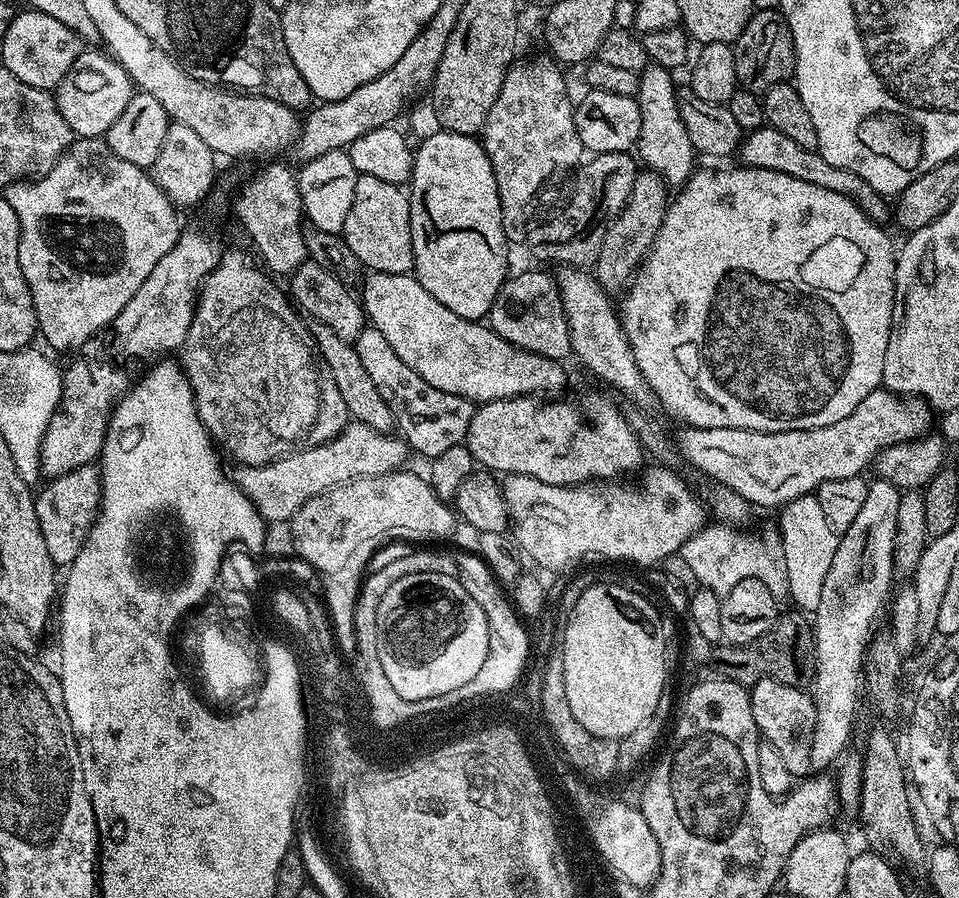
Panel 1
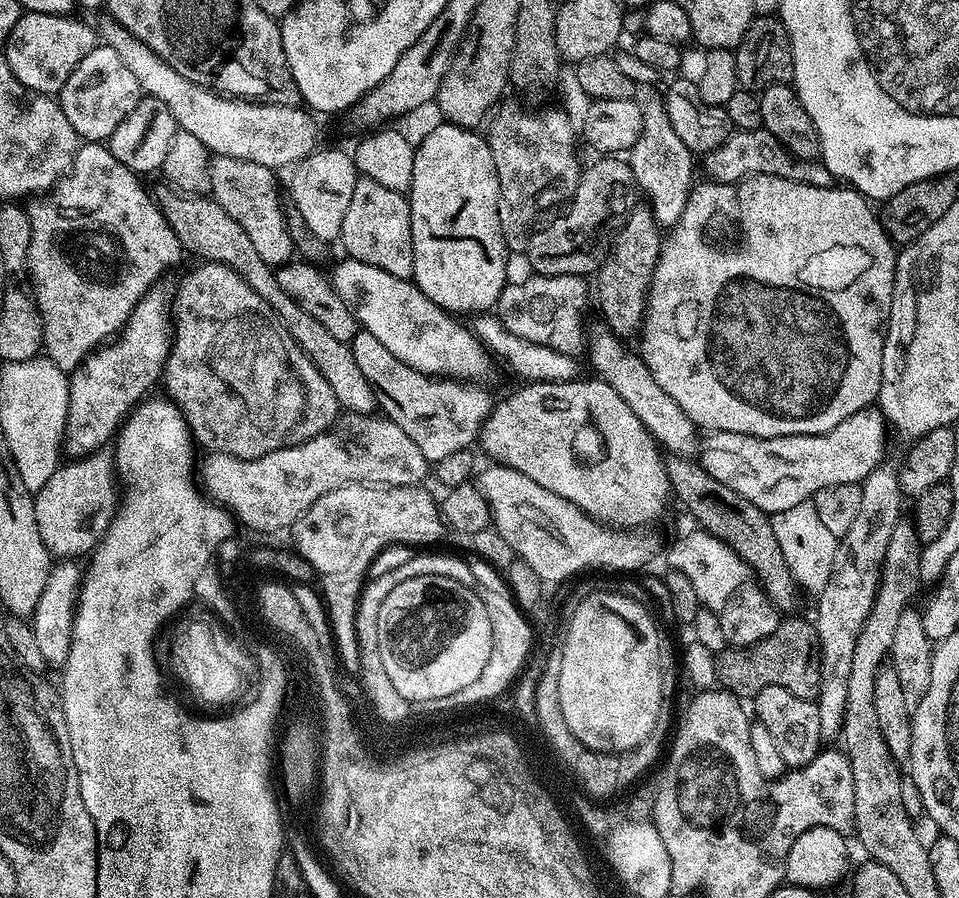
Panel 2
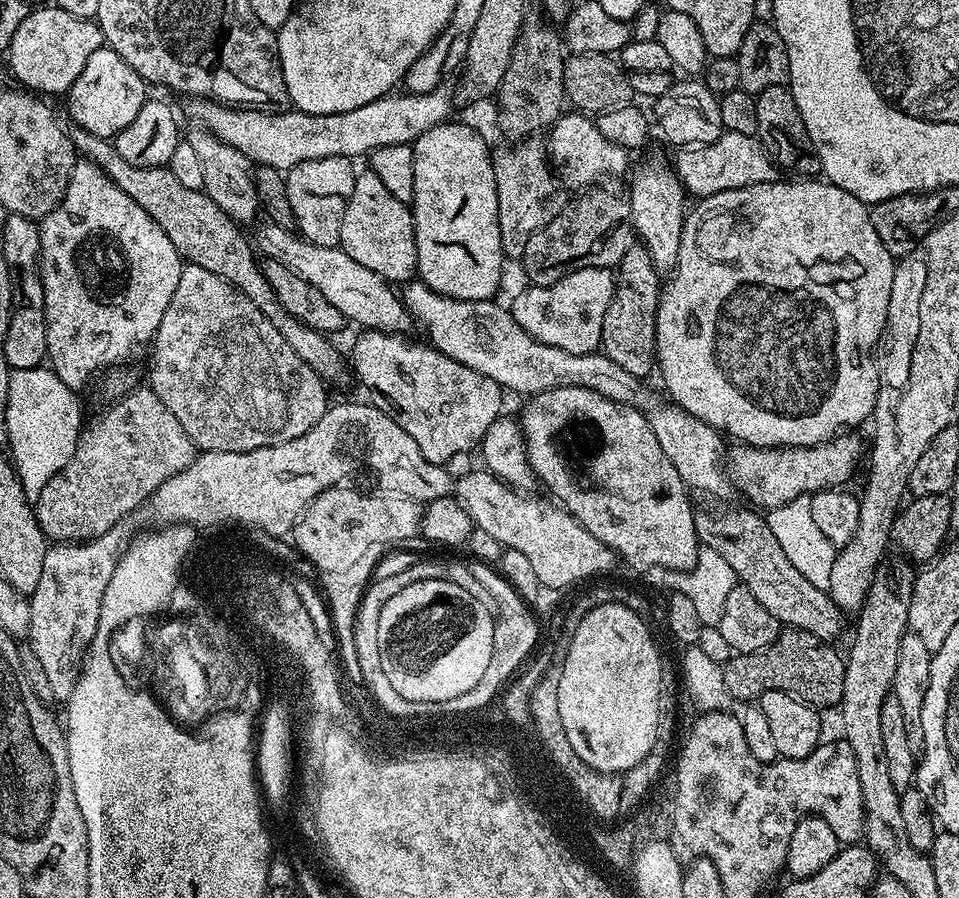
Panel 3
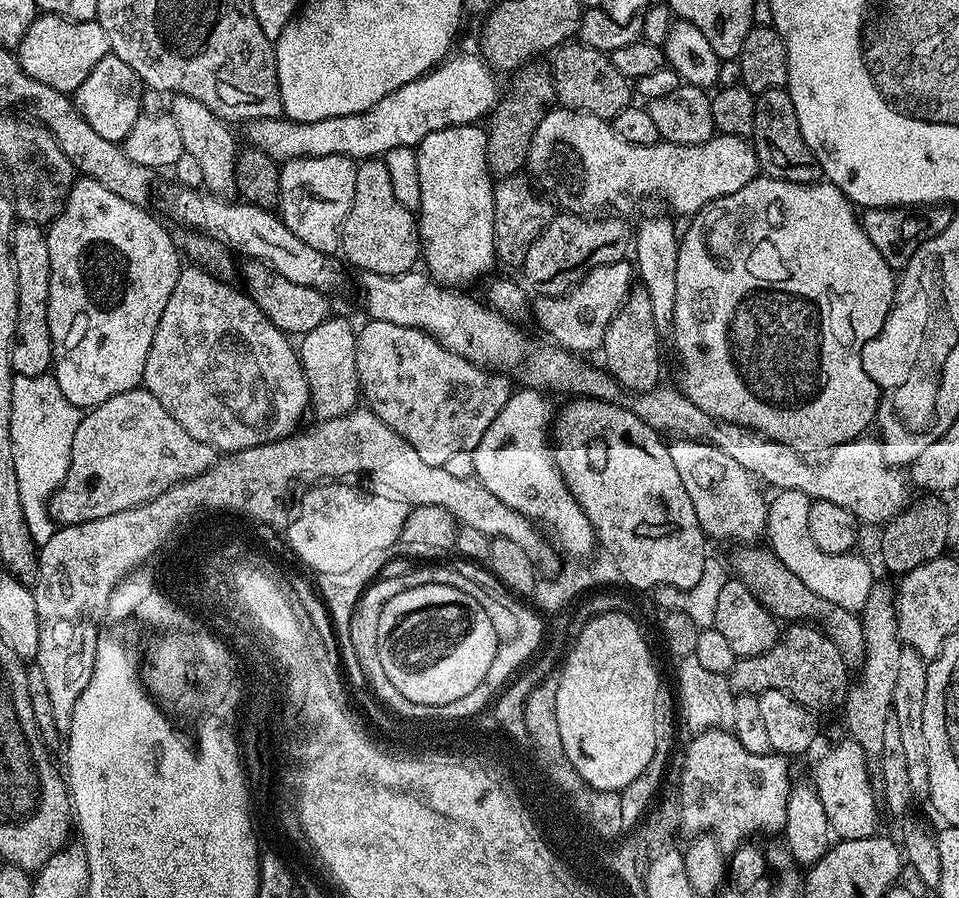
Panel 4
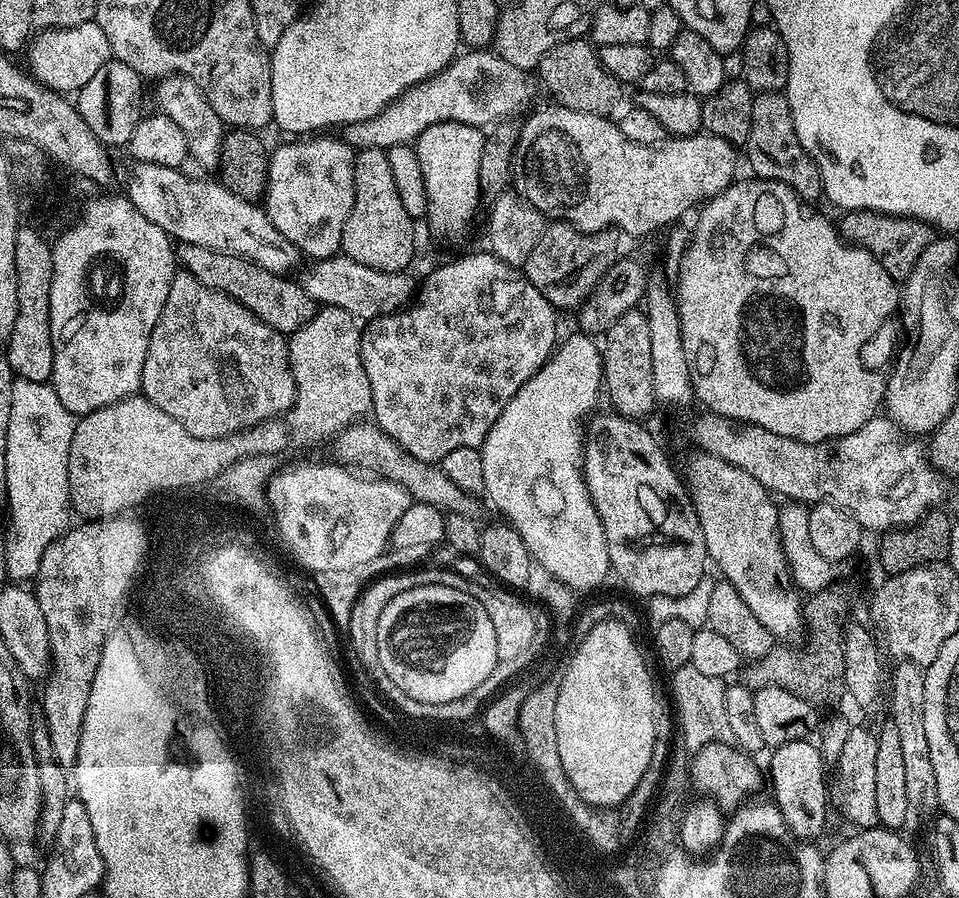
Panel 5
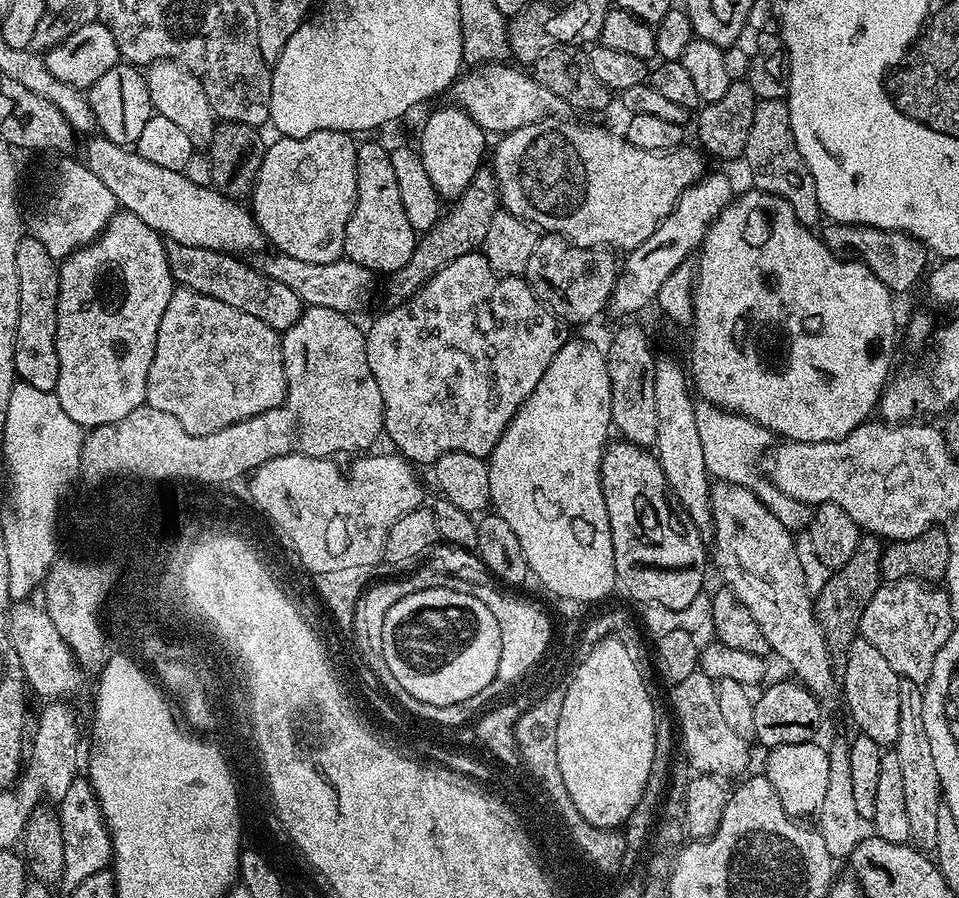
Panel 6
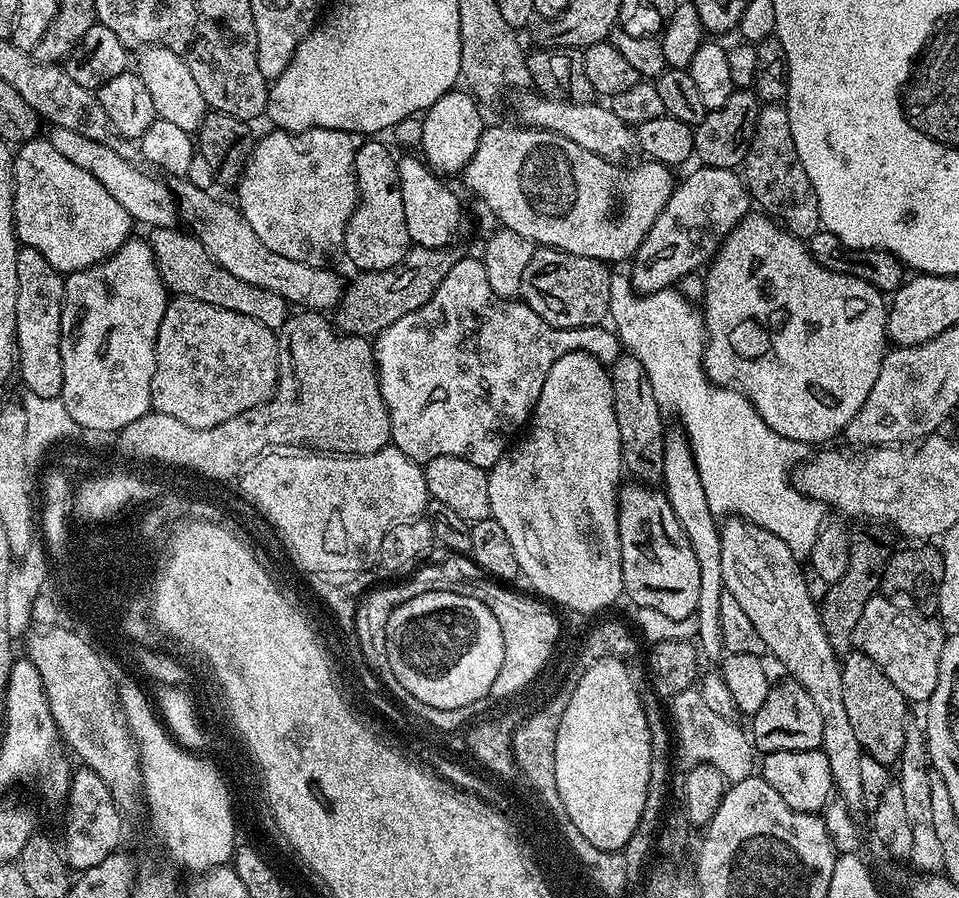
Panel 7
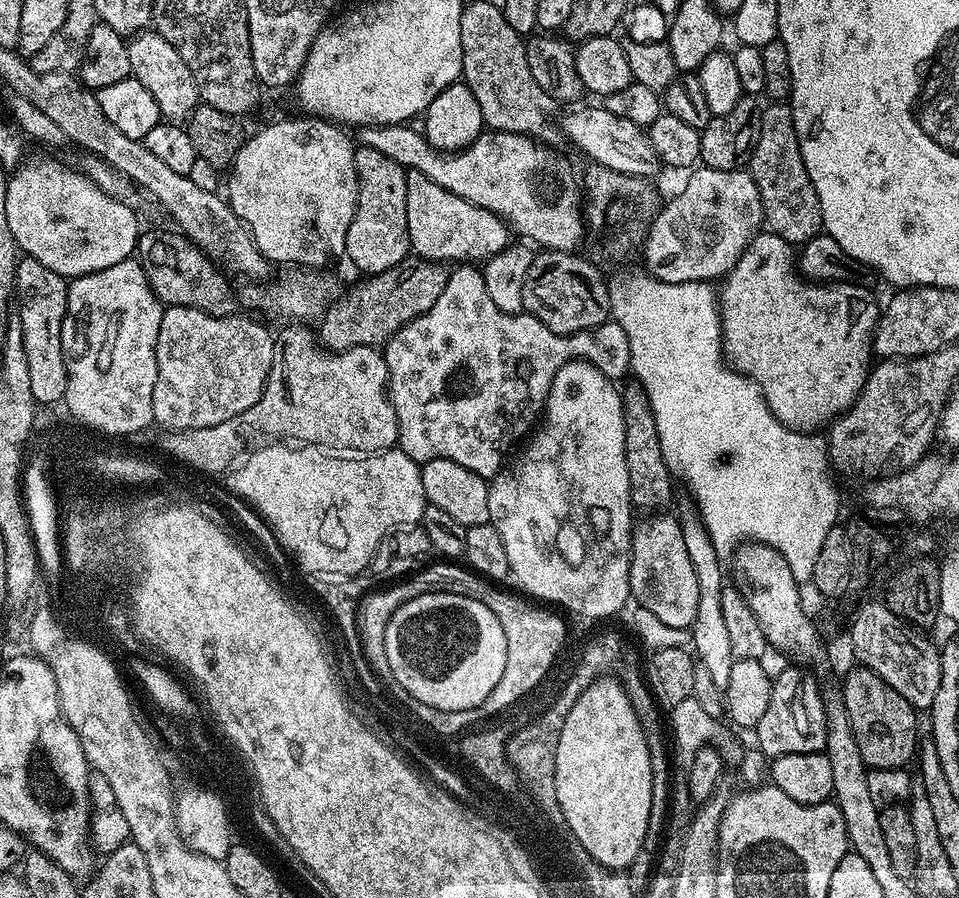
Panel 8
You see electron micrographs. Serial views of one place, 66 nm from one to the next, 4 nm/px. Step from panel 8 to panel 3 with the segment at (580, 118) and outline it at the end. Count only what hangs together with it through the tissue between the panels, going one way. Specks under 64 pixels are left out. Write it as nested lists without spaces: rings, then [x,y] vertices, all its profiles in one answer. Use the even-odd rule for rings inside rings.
[[[443,87],[436,88],[426,94],[389,94],[370,102],[366,106],[358,106],[358,110],[346,110],[342,114],[306,114],[295,110],[261,110],[256,106],[225,106],[211,98],[192,98],[187,101],[188,112],[197,125],[203,126],[217,136],[222,142],[234,146],[234,150],[247,156],[253,165],[265,164],[271,168],[287,170],[302,162],[310,162],[327,156],[367,157],[382,146],[394,144],[411,144],[426,130],[445,123],[452,112],[452,100],[444,93]]]

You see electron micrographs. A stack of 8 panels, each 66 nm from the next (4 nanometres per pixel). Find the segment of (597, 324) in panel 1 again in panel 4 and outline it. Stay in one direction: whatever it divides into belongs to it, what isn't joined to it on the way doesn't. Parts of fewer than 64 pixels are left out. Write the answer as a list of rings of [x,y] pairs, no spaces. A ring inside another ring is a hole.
[[[676,438],[668,444],[670,459],[702,526],[705,537],[733,540],[733,545],[748,546],[765,535],[768,526],[768,500],[756,487],[757,481],[734,458],[722,454],[713,444]]]

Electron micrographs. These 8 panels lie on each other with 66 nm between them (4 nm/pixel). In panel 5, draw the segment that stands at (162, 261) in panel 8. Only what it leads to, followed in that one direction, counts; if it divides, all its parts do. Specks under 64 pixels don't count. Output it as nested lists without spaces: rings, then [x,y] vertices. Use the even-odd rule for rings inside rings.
[[[177,243],[175,249],[179,267],[183,271],[198,278],[202,286],[212,288],[216,292],[225,292],[230,298],[246,306],[246,310],[250,310],[262,322],[266,322],[266,326],[270,326],[275,332],[297,332],[302,326],[306,326],[306,322],[310,322],[310,318],[314,318],[318,307],[316,301],[310,298],[310,294],[306,294],[306,290],[302,290],[299,282],[287,275],[271,272],[237,256],[211,252],[202,246]]]

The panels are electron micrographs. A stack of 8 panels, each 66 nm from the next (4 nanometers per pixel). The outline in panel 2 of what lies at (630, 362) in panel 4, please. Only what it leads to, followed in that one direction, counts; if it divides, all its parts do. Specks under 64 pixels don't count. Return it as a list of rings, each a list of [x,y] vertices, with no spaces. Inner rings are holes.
[[[647,207],[636,209],[623,221],[624,229],[620,233],[615,233],[616,241],[612,244],[612,249],[608,252],[608,257],[603,257],[602,263],[598,268],[598,277],[596,288],[594,284],[594,292],[600,295],[600,312],[604,315],[603,323],[609,332],[614,335],[627,338],[627,336],[635,337],[639,333],[644,323],[644,310],[648,307],[648,287],[652,281],[652,275],[656,269],[656,259],[660,257],[660,246],[662,243],[662,232],[654,223],[652,213]]]

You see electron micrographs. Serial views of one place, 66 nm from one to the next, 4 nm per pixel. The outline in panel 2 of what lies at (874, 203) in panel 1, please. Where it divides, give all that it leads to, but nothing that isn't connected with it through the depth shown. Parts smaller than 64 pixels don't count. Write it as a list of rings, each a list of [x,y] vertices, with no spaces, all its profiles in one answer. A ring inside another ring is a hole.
[[[764,127],[754,130],[733,131],[713,152],[703,157],[704,172],[709,181],[718,184],[736,184],[748,176],[777,176],[794,182],[802,182],[810,186],[833,187],[834,178],[830,170],[819,159],[799,160],[794,153],[782,146],[774,134],[770,134]]]

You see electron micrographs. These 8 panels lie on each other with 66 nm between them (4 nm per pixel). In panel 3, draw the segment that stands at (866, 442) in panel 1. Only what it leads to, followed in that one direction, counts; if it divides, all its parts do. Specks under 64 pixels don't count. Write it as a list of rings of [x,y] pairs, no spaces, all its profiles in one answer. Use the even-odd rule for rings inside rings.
[[[837,434],[825,444],[805,448],[751,448],[749,444],[737,443],[732,446],[736,448],[726,452],[729,481],[738,492],[745,492],[753,505],[761,504],[756,506],[764,510],[798,496],[845,485],[860,460],[860,440],[852,435],[856,434]]]

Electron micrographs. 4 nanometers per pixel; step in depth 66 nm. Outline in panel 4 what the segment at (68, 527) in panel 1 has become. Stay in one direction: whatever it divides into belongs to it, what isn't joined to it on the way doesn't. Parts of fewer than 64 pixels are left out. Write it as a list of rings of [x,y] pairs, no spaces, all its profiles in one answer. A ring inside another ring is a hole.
[[[131,388],[122,394],[114,394],[114,398],[106,398],[106,402],[97,408],[87,409],[81,415],[74,433],[69,469],[66,470],[60,488],[49,498],[49,514],[60,526],[94,522],[98,518],[118,514],[118,510],[130,510],[145,504],[182,480],[193,480],[201,476],[217,459],[216,449],[206,446],[206,442],[198,442],[198,438],[190,438],[190,434],[186,434],[186,430],[174,422],[162,402],[158,402],[158,398],[154,398],[154,394],[150,394],[147,388]]]

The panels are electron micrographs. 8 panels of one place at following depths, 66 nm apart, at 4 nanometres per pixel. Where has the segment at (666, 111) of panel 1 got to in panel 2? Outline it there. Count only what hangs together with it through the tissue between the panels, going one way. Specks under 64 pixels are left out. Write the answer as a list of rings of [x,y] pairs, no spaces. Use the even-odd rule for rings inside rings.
[[[663,101],[644,104],[642,130],[637,142],[628,151],[633,183],[646,194],[653,221],[662,228],[671,228],[685,210],[689,194],[694,186],[694,154],[674,132],[666,116]]]

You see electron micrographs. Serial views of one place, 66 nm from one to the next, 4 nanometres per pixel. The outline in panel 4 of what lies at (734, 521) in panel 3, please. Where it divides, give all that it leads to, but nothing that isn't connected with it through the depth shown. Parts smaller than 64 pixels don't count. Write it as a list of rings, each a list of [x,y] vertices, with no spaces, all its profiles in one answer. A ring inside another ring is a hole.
[[[740,546],[735,549],[732,556],[732,564],[736,567],[735,575],[751,588],[752,593],[765,606],[773,616],[784,622],[811,622],[819,627],[838,646],[838,654],[842,654],[842,662],[846,662],[849,670],[859,669],[864,662],[866,654],[866,634],[862,634],[862,622],[855,612],[846,610],[829,600],[823,600],[814,590],[806,590],[802,582],[782,566],[771,548],[767,546]]]

